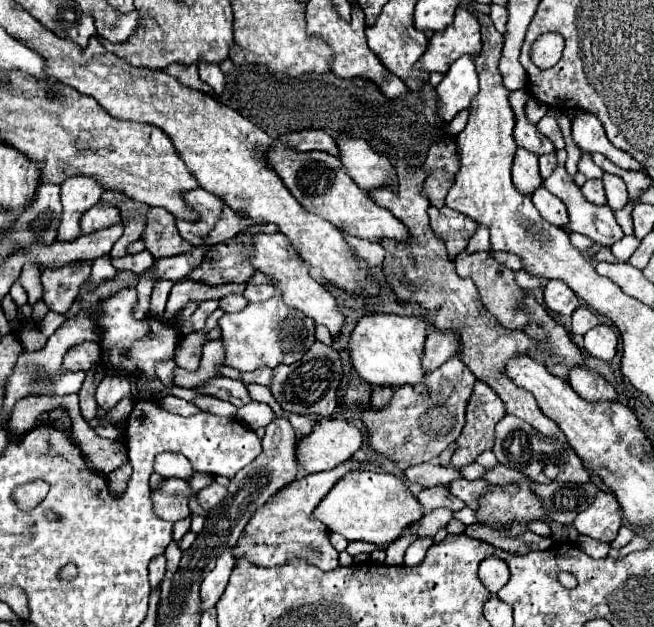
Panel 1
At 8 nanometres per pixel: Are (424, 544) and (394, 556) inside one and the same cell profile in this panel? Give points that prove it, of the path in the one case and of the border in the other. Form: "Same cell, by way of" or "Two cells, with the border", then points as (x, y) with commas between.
Two cells, with the border (403, 565), (406, 550), (415, 541), (418, 541), (419, 537)

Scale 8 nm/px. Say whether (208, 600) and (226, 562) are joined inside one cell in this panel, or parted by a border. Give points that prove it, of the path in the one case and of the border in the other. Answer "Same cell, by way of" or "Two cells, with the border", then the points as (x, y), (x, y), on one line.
Same cell, by way of (211, 590)

